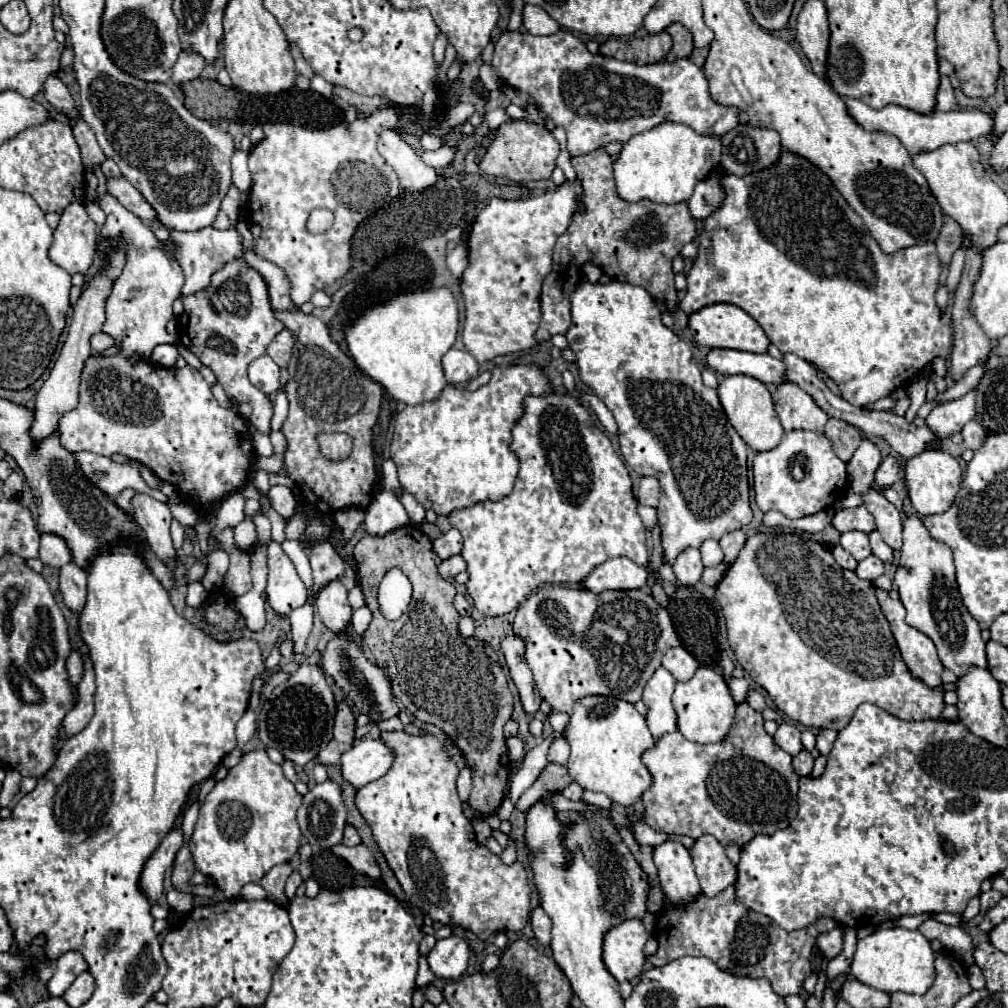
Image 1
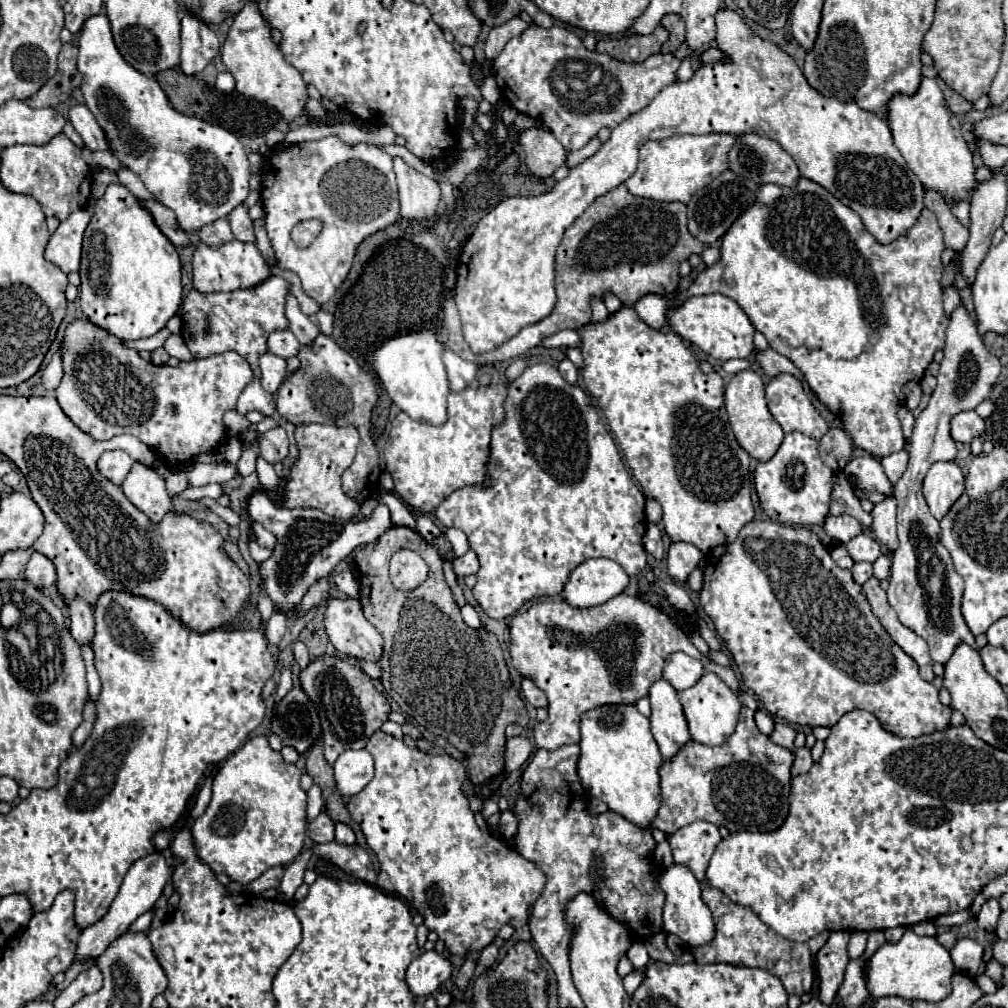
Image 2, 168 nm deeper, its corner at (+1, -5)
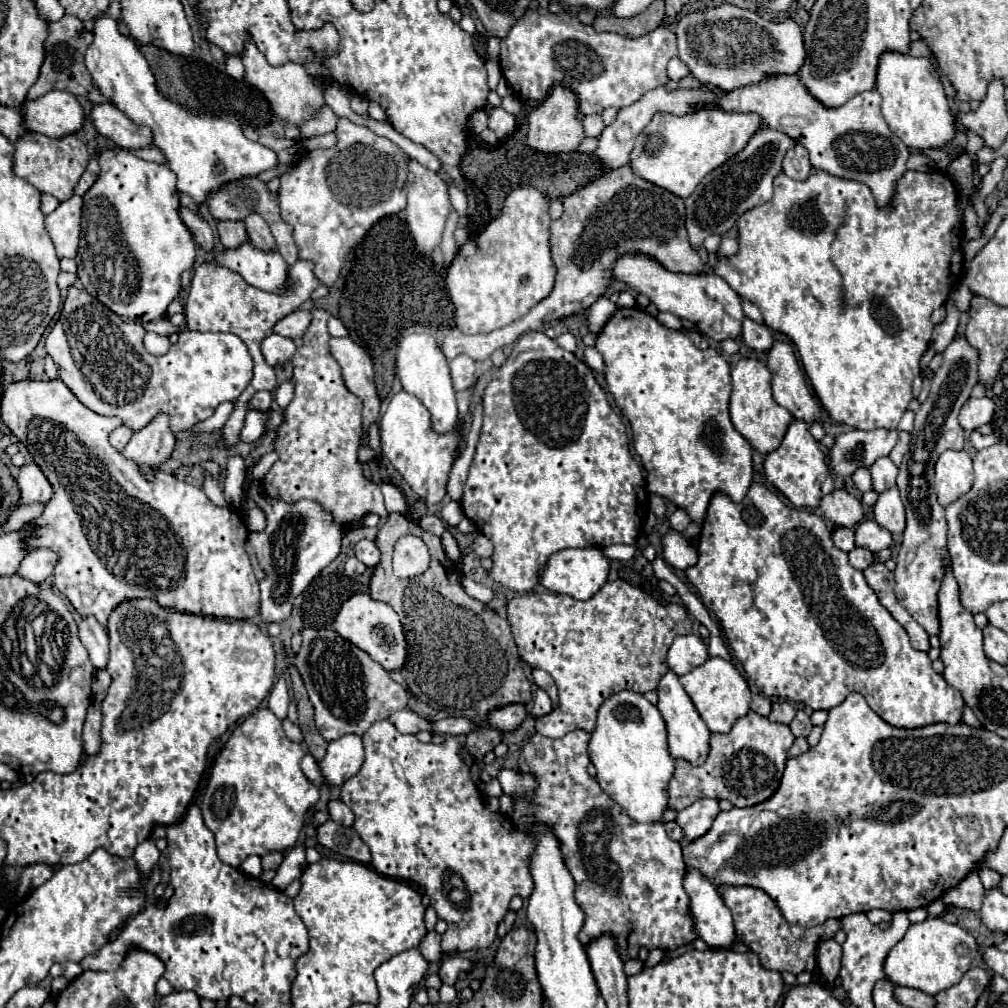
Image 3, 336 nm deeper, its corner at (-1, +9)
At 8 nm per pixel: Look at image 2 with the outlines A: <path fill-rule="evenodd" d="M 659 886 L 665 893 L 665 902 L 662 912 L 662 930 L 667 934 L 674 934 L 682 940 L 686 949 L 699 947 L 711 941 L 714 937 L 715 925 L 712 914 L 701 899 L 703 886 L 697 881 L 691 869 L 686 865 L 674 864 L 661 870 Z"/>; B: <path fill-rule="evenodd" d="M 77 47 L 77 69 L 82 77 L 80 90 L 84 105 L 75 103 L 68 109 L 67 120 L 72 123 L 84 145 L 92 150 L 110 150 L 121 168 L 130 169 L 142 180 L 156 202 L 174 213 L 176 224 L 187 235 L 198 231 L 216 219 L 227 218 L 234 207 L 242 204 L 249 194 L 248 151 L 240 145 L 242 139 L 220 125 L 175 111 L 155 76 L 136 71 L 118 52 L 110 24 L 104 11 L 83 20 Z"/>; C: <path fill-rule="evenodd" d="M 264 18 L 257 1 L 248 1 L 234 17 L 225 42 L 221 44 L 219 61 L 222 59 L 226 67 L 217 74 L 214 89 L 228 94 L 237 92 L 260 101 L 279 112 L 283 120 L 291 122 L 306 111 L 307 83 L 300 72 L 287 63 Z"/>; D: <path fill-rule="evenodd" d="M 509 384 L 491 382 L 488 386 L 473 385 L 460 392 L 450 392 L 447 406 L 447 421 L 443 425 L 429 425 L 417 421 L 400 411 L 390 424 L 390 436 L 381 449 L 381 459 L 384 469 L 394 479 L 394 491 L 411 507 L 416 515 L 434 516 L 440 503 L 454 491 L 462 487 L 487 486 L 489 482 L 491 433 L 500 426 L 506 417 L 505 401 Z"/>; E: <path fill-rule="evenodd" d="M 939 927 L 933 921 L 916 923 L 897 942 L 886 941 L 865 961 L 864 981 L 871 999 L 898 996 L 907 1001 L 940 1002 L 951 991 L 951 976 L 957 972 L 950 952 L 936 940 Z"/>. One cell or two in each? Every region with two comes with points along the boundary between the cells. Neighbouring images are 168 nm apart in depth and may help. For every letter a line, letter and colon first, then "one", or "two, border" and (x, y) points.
A: one
B: two, border (84, 103), (101, 128), (109, 149)
C: two, border (223, 70), (233, 78), (235, 91)
D: one
E: two, border (909, 929), (919, 935), (935, 937)

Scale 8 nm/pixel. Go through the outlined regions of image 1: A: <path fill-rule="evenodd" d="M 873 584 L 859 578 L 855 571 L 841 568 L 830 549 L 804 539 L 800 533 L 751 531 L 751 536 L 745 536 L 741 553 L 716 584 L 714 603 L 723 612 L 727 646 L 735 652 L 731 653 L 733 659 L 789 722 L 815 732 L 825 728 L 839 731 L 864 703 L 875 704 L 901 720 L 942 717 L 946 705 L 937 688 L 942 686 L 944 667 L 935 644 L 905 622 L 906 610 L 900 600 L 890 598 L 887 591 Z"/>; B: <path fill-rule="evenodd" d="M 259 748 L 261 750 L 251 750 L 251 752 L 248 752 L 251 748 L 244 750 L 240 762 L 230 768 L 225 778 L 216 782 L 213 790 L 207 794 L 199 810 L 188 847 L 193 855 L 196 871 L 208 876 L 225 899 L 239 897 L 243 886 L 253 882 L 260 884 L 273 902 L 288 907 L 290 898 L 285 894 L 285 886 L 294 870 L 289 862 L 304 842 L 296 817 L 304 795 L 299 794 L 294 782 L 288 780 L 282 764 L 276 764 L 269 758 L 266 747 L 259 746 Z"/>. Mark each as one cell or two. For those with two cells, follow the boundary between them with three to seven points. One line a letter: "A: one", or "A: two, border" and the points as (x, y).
A: two, border (875, 587), (874, 593), (879, 607), (888, 622), (906, 667), (930, 687), (936, 688)
B: two, border (288, 863), (276, 864), (257, 882)

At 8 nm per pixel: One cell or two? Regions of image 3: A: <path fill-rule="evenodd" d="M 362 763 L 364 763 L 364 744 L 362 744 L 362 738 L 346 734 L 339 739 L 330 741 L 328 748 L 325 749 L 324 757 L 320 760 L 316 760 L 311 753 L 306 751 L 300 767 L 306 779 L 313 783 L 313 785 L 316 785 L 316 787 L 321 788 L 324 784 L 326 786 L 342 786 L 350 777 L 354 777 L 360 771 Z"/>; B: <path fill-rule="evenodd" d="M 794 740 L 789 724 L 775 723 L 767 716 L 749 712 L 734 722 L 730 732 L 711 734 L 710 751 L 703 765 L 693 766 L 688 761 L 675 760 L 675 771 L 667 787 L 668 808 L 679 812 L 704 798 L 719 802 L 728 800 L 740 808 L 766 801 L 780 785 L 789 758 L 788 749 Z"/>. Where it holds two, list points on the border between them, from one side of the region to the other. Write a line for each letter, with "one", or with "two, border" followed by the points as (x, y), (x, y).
A: one
B: one

